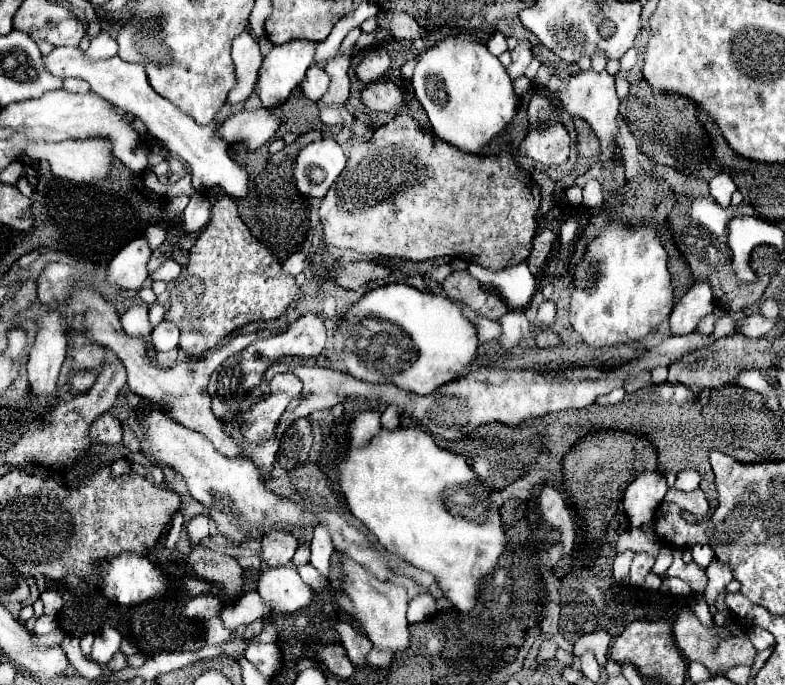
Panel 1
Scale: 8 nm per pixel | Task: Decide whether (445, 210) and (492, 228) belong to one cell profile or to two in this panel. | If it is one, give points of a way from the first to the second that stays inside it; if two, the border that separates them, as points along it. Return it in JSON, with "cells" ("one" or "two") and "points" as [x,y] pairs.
{"cells":"one","points":[[465,229]]}

